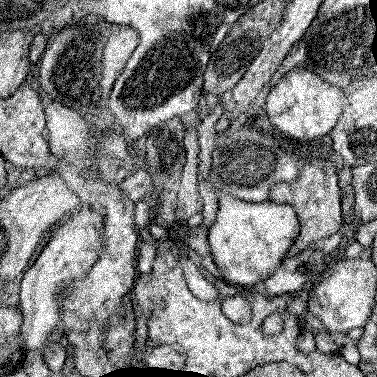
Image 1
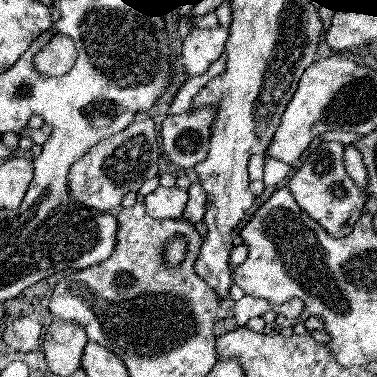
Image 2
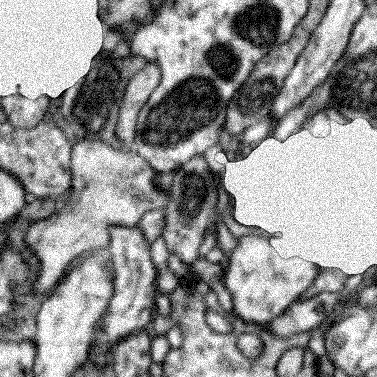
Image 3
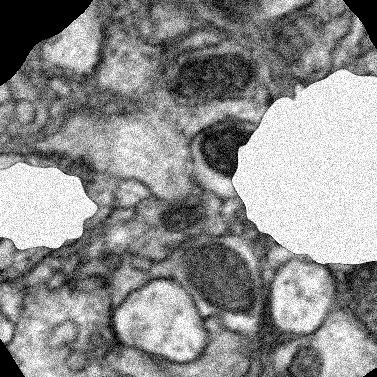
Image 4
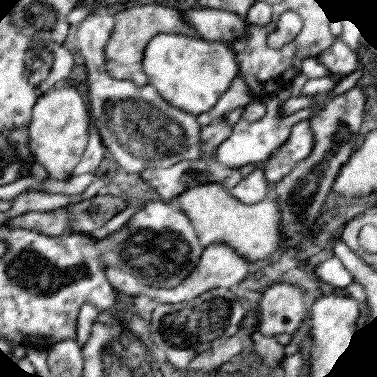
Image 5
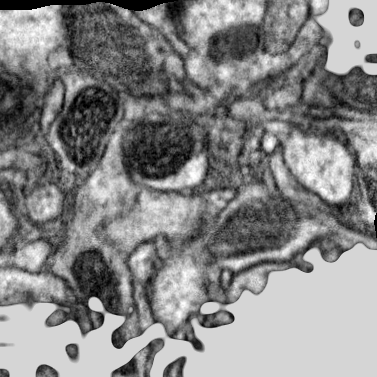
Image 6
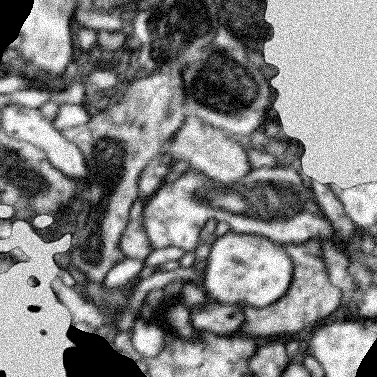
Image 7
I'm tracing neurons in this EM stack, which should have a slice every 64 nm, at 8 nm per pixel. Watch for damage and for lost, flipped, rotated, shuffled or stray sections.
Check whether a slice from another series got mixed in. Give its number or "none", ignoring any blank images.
2

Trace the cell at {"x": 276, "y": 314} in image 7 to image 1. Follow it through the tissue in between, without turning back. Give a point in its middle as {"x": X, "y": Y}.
{"x": 316, "y": 194}

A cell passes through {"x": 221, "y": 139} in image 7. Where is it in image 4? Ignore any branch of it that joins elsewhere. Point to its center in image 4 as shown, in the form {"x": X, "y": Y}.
{"x": 143, "y": 145}

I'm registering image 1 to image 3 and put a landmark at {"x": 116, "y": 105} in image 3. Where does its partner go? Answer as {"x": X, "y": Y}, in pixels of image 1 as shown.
{"x": 92, "y": 72}

